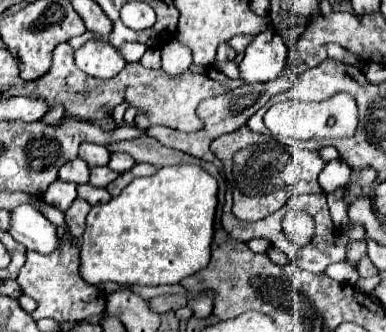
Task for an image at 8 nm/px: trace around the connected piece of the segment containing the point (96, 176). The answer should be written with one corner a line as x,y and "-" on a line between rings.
91,167
89,183
91,183
93,187
107,187
115,177
117,177
117,173
111,171
109,167

